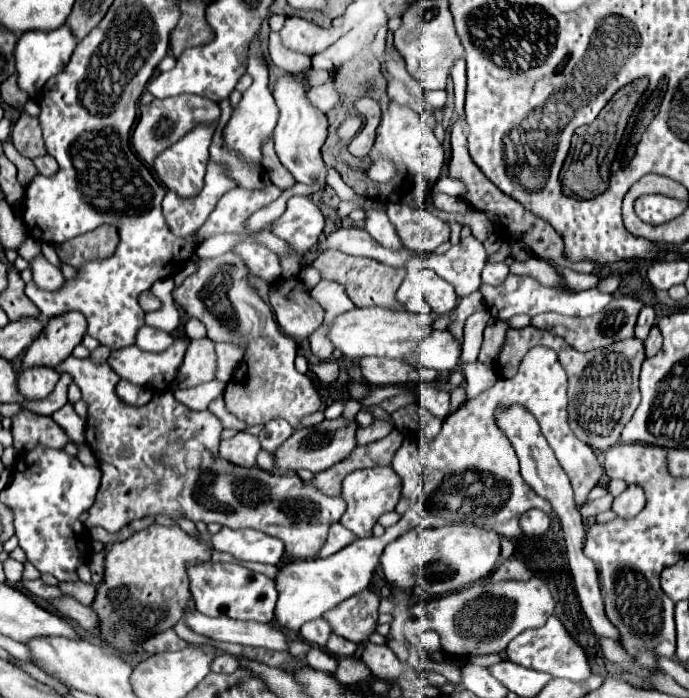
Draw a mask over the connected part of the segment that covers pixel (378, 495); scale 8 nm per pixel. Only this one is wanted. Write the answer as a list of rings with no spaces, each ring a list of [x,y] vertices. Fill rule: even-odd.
[[[373,467],[373,469],[353,471],[343,479],[341,497],[347,501],[347,511],[339,523],[355,533],[358,538],[370,537],[377,519],[383,513],[395,509],[395,505],[401,497],[401,479],[393,471],[393,467]]]

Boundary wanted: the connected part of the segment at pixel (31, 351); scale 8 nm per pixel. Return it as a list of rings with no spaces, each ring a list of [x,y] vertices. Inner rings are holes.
[[[65,313],[45,323],[31,347],[23,355],[23,369],[29,367],[57,367],[81,343],[87,323],[81,313]]]

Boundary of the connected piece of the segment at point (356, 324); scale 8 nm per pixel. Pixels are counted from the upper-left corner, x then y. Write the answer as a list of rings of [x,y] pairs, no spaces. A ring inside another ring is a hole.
[[[361,307],[351,309],[343,315],[339,315],[329,331],[331,343],[343,351],[347,357],[391,357],[401,359],[403,355],[415,351],[419,347],[419,341],[433,331],[433,317],[431,315],[417,315],[405,309],[387,309],[387,307]]]

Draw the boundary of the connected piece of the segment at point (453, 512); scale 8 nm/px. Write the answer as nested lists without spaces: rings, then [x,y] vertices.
[[[535,347],[531,349],[525,359],[521,361],[519,373],[513,379],[499,379],[491,389],[479,393],[479,397],[465,401],[455,413],[447,415],[443,421],[443,427],[439,435],[433,441],[427,441],[424,437],[417,439],[419,445],[419,462],[422,467],[422,473],[427,473],[427,477],[435,477],[435,493],[427,499],[439,499],[443,505],[443,517],[447,517],[447,523],[465,523],[465,525],[475,525],[483,529],[495,529],[499,535],[507,539],[517,539],[521,535],[519,527],[519,517],[529,511],[529,509],[543,509],[550,516],[554,515],[551,503],[543,497],[537,495],[521,477],[519,473],[519,461],[509,437],[505,431],[501,431],[495,423],[495,415],[499,409],[507,409],[509,405],[523,405],[539,423],[543,437],[555,451],[561,467],[571,479],[573,491],[575,491],[575,503],[581,507],[581,503],[587,501],[589,491],[597,485],[597,481],[603,475],[603,467],[595,455],[595,451],[579,441],[575,433],[569,427],[567,421],[567,375],[565,369],[561,367],[557,353],[547,347]]]

